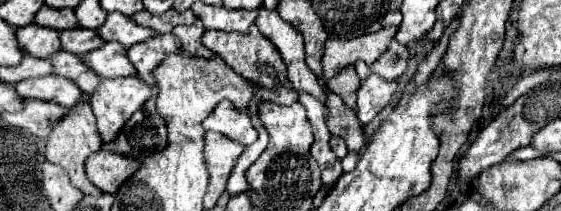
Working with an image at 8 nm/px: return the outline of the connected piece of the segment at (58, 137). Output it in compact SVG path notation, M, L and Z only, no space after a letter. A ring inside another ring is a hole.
M78 101L74 109L70 109L70 113L52 129L52 135L48 137L48 145L46 145L46 159L54 165L60 165L68 171L72 185L76 185L84 195L100 195L102 191L92 185L92 181L88 181L86 177L86 157L100 151L102 147L102 137L100 131L96 127L96 119L92 113L92 107L86 101Z

